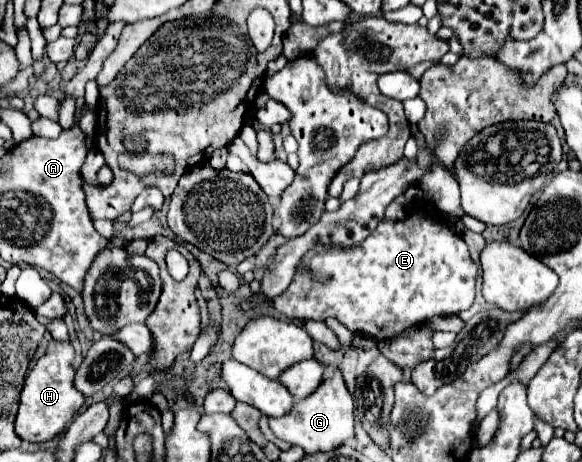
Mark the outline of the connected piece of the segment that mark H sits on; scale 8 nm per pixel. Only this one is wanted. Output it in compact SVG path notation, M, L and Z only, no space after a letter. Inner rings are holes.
M50 340L46 354L34 364L30 374L26 376L22 394L20 394L20 408L16 416L16 434L26 442L48 442L54 436L62 434L64 428L72 422L74 414L84 404L84 396L74 388L74 348L72 342L58 342Z

